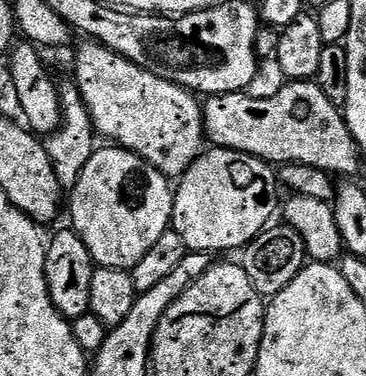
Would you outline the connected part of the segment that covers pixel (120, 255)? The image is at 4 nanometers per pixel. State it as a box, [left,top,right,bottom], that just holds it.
[70,145,174,269]

